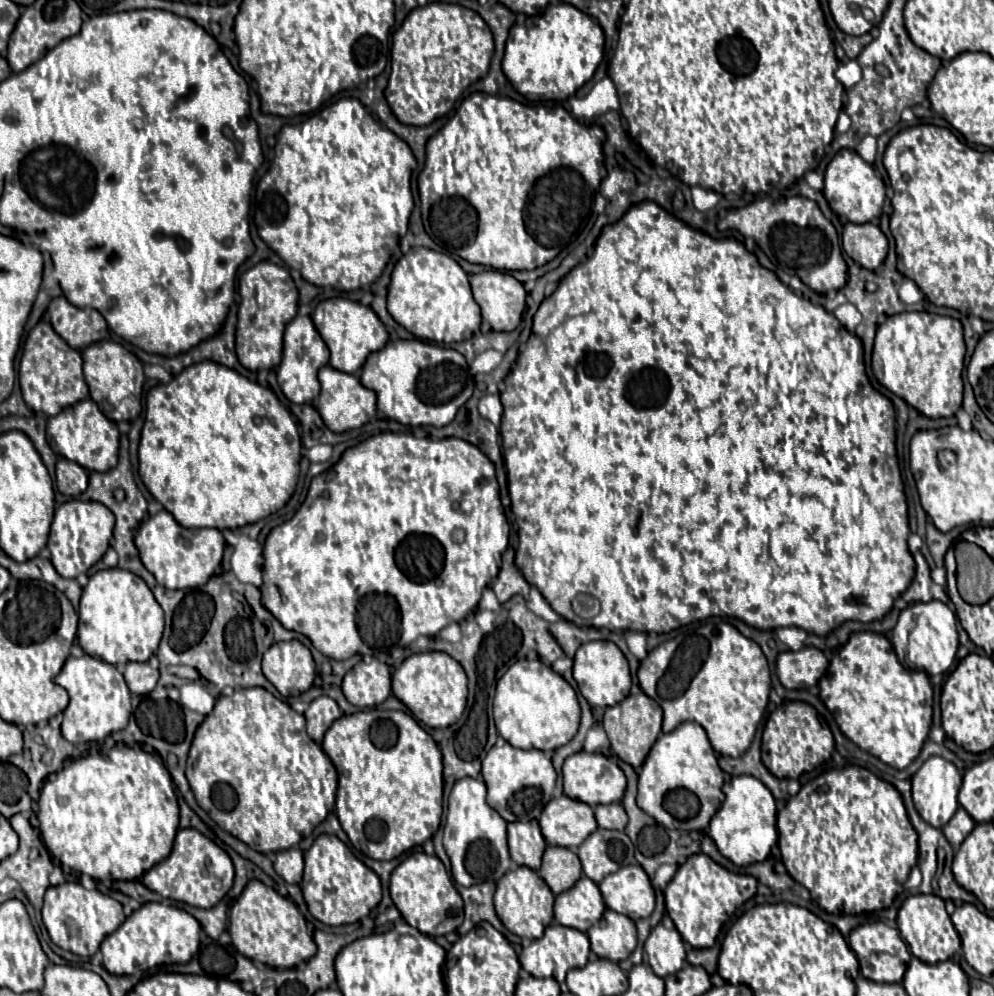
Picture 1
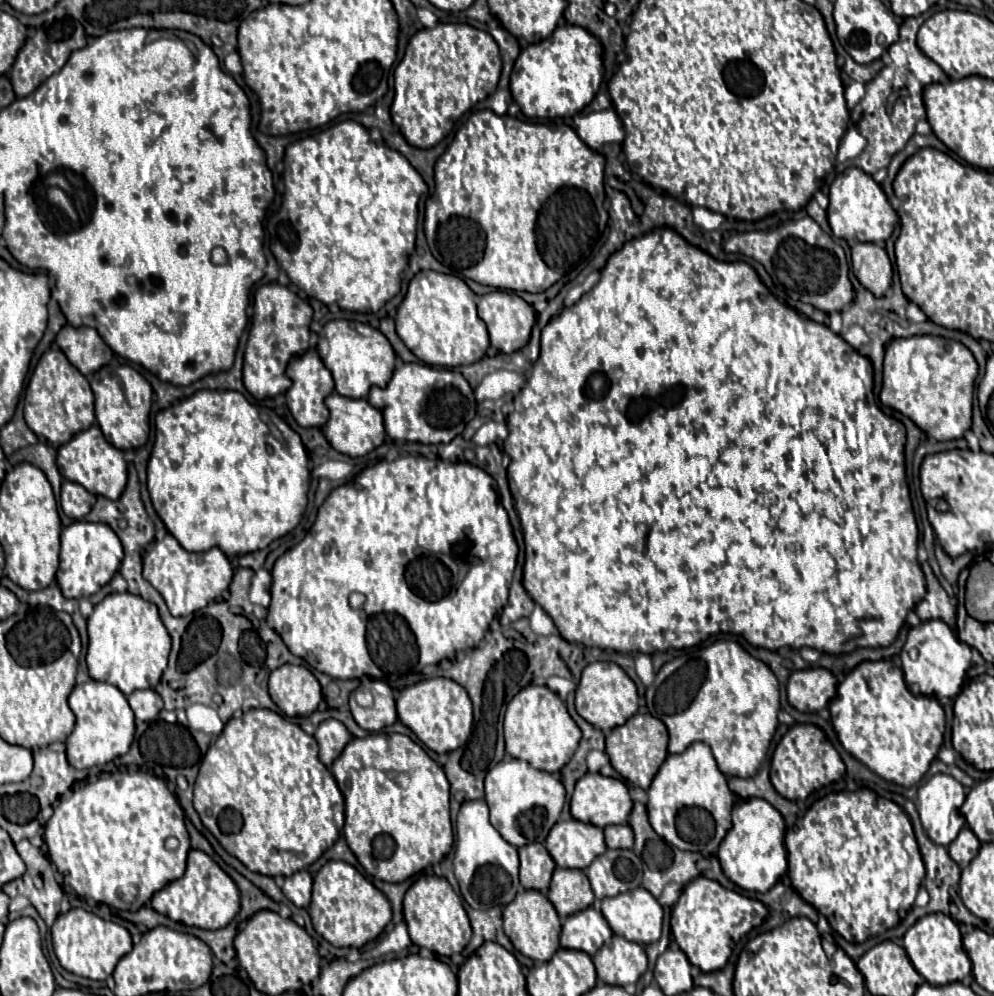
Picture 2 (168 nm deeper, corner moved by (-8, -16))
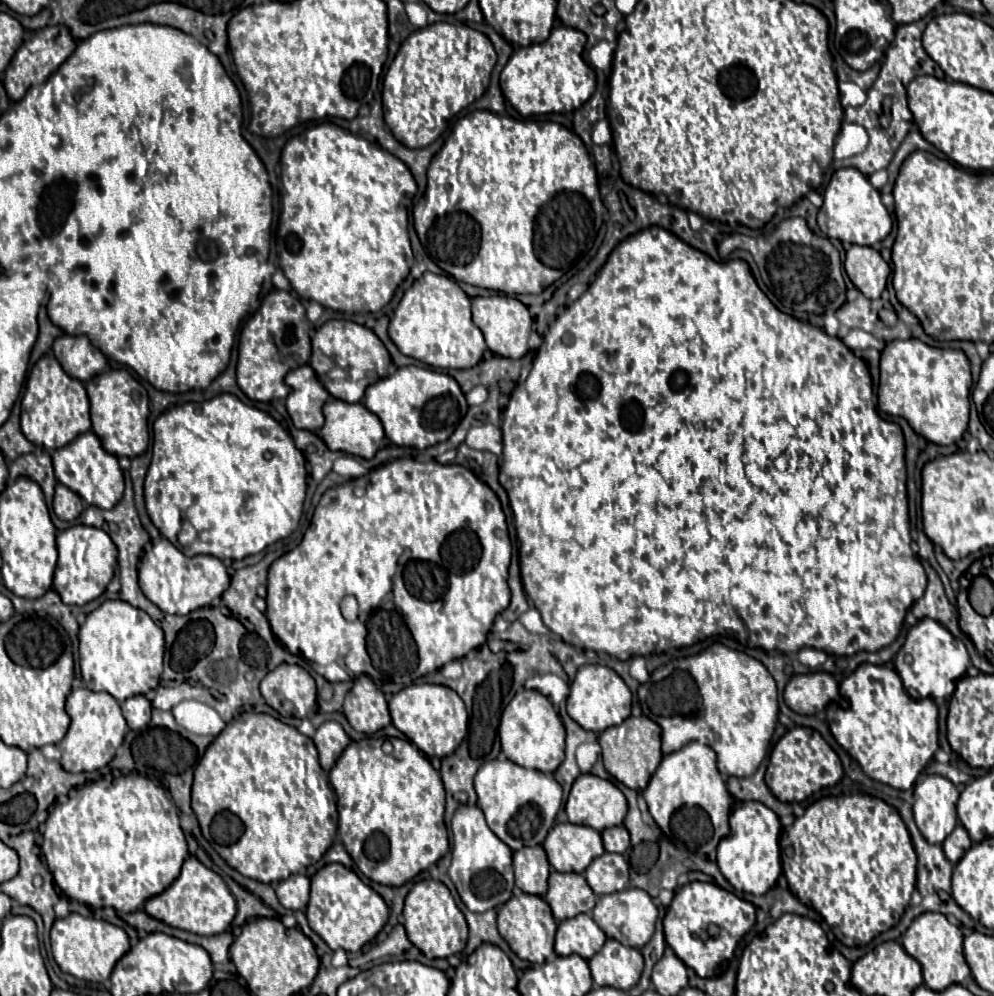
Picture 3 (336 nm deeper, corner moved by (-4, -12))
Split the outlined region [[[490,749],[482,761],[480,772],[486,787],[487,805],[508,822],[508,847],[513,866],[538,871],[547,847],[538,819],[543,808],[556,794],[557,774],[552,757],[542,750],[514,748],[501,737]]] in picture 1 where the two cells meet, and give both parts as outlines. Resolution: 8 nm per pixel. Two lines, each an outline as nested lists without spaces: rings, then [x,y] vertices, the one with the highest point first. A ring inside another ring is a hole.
[[[499,737],[482,761],[481,779],[486,787],[486,801],[508,823],[540,818],[543,808],[556,794],[557,774],[552,757],[542,750],[514,748]]]
[[[538,820],[508,823],[508,847],[513,866],[525,866],[535,871],[542,866],[547,847]]]

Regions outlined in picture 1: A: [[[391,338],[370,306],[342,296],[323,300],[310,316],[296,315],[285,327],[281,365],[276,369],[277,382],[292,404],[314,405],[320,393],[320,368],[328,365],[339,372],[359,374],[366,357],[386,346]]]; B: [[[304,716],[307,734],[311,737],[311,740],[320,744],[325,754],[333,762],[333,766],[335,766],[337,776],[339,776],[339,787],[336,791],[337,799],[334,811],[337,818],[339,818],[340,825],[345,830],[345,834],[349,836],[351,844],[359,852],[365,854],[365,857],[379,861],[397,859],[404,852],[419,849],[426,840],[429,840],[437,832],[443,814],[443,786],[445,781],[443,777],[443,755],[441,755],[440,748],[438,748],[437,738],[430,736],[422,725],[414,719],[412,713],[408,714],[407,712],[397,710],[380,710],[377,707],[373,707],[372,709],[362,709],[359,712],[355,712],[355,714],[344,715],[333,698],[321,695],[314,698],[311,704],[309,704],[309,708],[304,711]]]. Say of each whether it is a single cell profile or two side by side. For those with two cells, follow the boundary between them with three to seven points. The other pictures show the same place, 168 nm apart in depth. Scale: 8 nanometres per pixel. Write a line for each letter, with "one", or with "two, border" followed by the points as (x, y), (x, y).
A: two, border (310, 316), (316, 332), (329, 350), (328, 364)
B: two, border (343, 715), (328, 727), (320, 744)

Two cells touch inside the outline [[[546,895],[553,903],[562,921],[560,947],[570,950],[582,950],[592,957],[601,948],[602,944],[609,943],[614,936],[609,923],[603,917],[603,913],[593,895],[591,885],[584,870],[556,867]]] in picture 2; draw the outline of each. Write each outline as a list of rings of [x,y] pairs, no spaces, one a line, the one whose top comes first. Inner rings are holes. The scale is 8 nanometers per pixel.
[[[556,867],[546,895],[562,920],[597,904],[584,870]]]
[[[594,904],[563,919],[559,944],[562,948],[582,950],[592,957],[613,936],[599,906]]]

